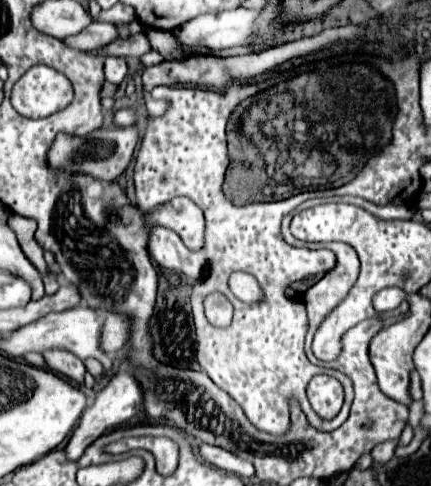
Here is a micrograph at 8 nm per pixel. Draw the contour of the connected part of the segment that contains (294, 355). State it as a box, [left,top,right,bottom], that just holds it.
[133,83,353,437]

